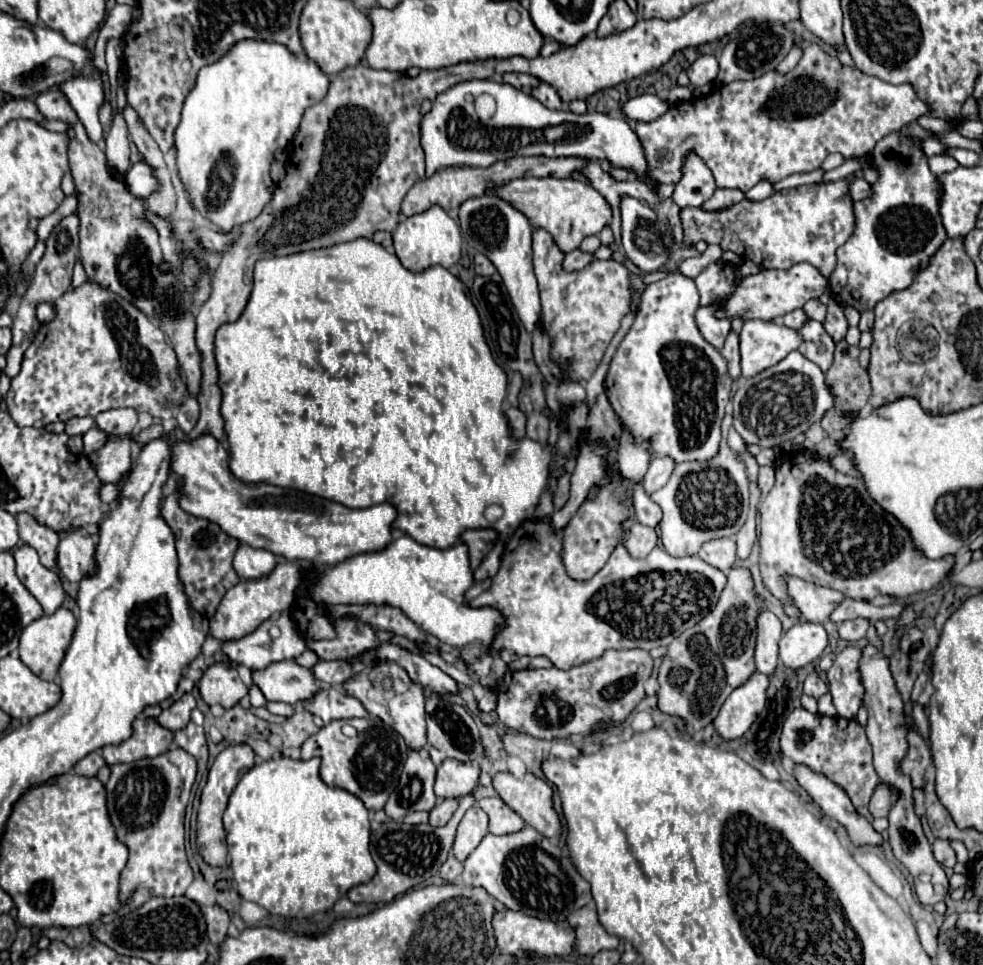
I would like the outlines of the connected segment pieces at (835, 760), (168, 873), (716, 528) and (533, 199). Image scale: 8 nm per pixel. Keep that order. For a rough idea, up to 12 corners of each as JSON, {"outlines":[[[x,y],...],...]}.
{"outlines":[[[798,707],[781,752],[844,787],[856,809],[878,785],[856,719]],[[196,759],[118,763],[108,811],[130,851],[120,913],[194,879],[184,813]],[[722,425],[710,461],[678,463],[650,499],[662,545],[698,555],[748,517],[748,479]],[[514,179],[496,191],[566,253],[612,223],[584,179]]]}

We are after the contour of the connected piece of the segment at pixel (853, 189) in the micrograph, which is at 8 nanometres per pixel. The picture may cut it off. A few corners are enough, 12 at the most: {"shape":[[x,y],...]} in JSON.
{"shape":[[852,179],[848,197],[860,201],[868,197],[870,185],[864,179]]}

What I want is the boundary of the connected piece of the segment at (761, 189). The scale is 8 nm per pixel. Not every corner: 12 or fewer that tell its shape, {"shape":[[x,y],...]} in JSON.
{"shape":[[768,181],[746,191],[748,201],[762,201],[774,193]]}

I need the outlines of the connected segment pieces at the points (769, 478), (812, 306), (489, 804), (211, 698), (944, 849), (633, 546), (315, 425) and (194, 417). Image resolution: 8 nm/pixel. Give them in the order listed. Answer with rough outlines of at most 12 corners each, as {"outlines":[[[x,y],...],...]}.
{"outlines":[[[760,467],[758,487],[768,495],[776,481],[772,467]],[[810,299],[802,309],[810,319],[824,321],[826,305]],[[500,797],[478,803],[490,817],[488,831],[510,835],[524,829],[524,819]],[[230,663],[210,665],[198,689],[208,705],[234,707],[248,687]],[[936,839],[934,857],[944,867],[956,865],[956,853],[948,841]],[[640,523],[630,527],[624,545],[642,559],[658,543],[656,529]],[[362,237],[262,259],[218,329],[230,469],[533,516],[548,447],[464,283]],[[188,397],[174,409],[178,427],[190,433],[198,421],[198,401]]]}

